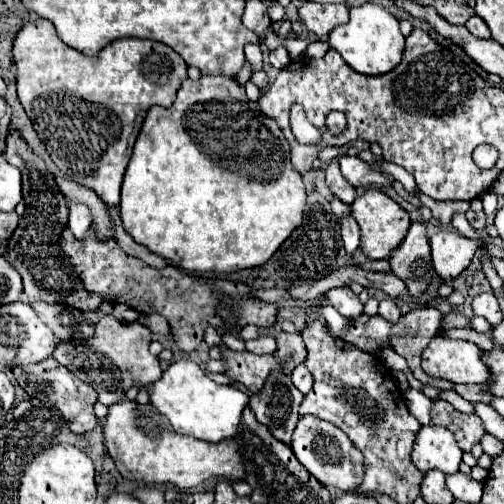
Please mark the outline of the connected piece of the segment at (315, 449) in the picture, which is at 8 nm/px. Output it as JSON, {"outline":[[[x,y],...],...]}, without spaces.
{"outline":[[[304,416],[298,420],[290,446],[296,458],[300,460],[300,464],[324,486],[340,488],[344,492],[350,492],[360,486],[360,480],[364,478],[364,456],[350,442],[350,438],[334,424],[314,418],[314,416]]]}

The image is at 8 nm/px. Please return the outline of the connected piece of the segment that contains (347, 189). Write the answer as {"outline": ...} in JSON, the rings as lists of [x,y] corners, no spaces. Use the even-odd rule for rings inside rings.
{"outline":[[[330,162],[326,168],[326,182],[332,190],[332,194],[336,194],[344,204],[352,204],[356,200],[356,190],[350,186],[350,182],[342,176],[338,162]]]}

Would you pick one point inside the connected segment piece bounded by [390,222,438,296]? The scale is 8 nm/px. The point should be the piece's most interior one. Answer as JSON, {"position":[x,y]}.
{"position":[411,262]}

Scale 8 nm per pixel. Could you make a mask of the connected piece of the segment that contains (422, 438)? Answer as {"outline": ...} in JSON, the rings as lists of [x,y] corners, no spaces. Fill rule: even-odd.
{"outline":[[[428,424],[422,426],[416,434],[414,446],[412,446],[412,464],[422,470],[442,470],[444,474],[458,472],[458,466],[462,462],[462,450],[456,444],[456,438],[452,438],[450,430],[444,430],[440,426]]]}

